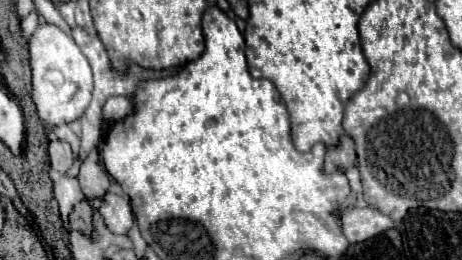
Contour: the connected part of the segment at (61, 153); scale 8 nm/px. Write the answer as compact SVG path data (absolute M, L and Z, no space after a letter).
M51 140L49 142L49 160L51 160L53 170L57 170L59 174L65 174L73 164L71 146L63 140Z

